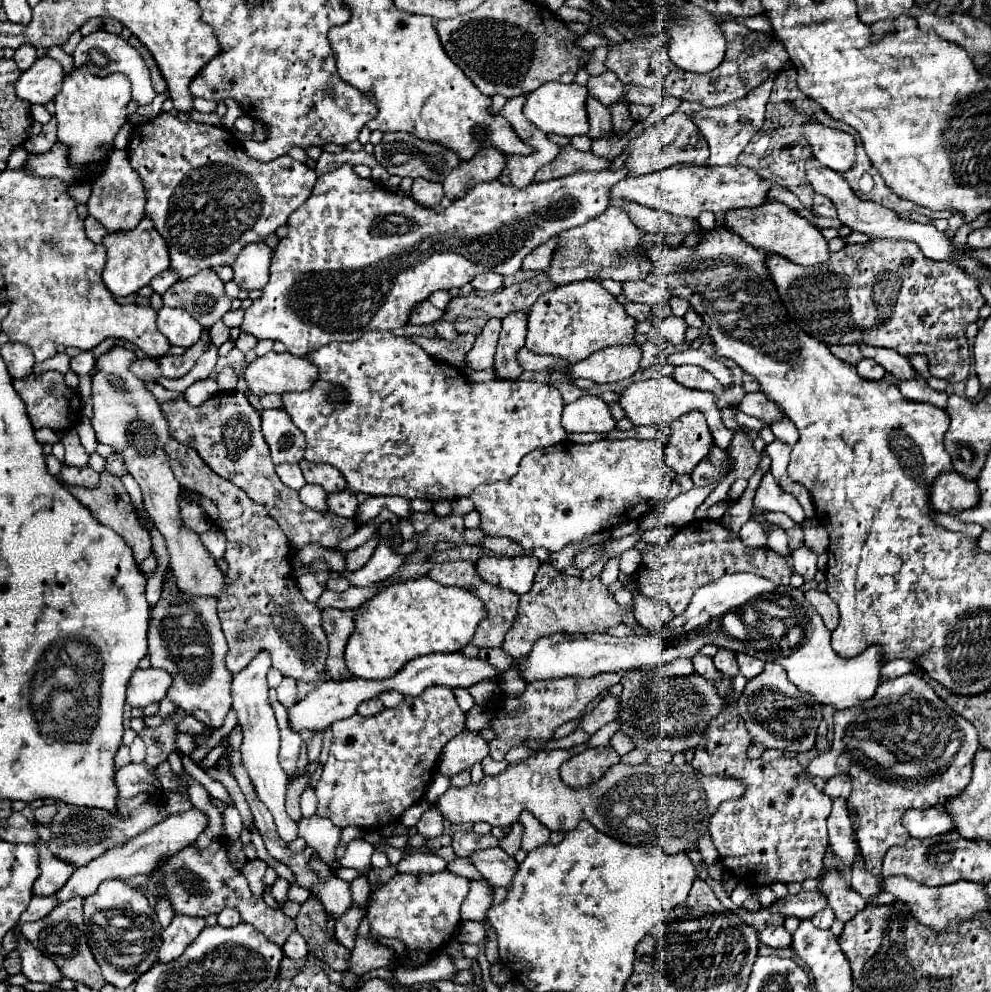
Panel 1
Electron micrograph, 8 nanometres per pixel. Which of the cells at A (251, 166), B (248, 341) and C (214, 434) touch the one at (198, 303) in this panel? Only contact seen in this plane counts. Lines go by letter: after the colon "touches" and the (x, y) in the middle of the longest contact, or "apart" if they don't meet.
A: touches (194, 274)
B: apart
C: apart

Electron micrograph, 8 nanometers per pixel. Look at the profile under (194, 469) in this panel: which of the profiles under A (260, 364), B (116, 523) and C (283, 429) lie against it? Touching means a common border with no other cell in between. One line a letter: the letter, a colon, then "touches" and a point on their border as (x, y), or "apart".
A: apart
B: apart
C: apart

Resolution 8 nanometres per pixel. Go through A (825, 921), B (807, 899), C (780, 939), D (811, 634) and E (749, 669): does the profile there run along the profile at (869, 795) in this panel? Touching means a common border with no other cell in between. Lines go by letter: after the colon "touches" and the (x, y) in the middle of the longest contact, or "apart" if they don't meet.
A: apart
B: apart
C: apart
D: touches (860, 704)
E: apart

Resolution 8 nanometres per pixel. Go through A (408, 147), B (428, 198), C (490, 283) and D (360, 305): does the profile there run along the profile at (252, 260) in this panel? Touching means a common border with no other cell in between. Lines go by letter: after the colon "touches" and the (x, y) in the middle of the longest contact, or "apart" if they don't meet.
A: apart
B: apart
C: apart
D: touches (268, 270)

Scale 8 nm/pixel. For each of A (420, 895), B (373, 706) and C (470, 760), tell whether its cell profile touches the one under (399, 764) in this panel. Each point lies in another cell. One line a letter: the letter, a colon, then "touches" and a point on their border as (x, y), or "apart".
A: apart
B: touches (371, 715)
C: touches (441, 749)

